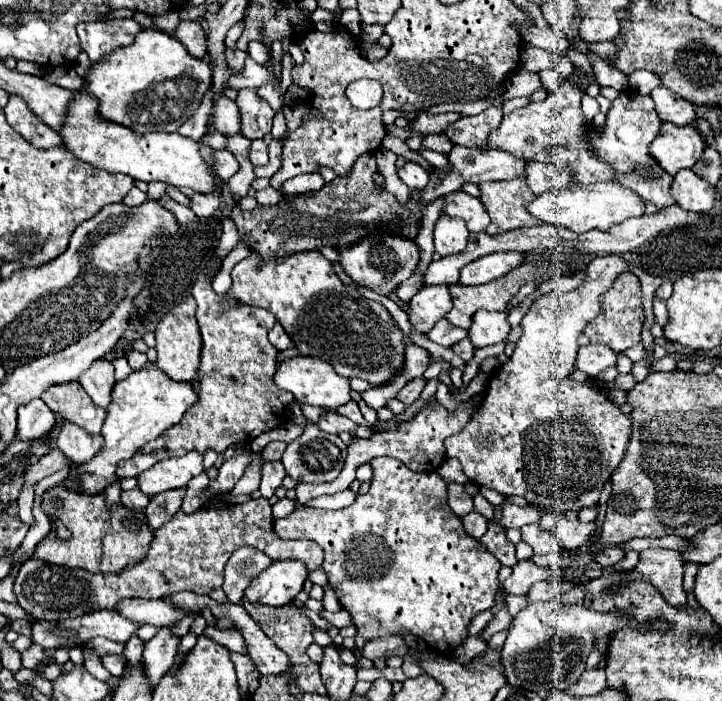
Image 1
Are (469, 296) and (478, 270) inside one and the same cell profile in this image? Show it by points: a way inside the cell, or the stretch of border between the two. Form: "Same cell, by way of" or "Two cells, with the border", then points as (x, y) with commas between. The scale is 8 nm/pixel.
Two cells, with the border (458, 284), (477, 286), (489, 283), (489, 281), (502, 277), (515, 267), (518, 267), (524, 261), (525, 255)

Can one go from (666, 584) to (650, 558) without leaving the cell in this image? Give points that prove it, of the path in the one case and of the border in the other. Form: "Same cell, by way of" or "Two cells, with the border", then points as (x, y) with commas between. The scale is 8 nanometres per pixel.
Same cell, by way of (668, 563)

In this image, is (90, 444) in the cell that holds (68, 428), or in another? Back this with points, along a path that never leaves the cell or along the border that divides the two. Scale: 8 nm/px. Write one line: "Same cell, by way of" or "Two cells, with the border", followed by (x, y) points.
Same cell, by way of (80, 434)

